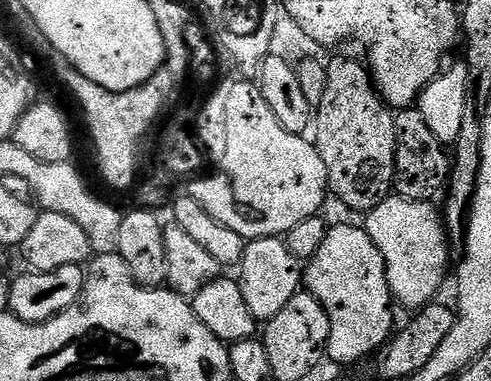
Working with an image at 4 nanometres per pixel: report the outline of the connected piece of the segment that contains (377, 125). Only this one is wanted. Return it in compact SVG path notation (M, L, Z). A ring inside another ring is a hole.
M336 57L327 62L326 91L322 103L314 109L314 144L326 163L328 187L333 198L337 197L348 209L357 209L367 215L393 192L394 155L396 154L396 118L393 110L380 98L372 83L372 74L363 60Z

